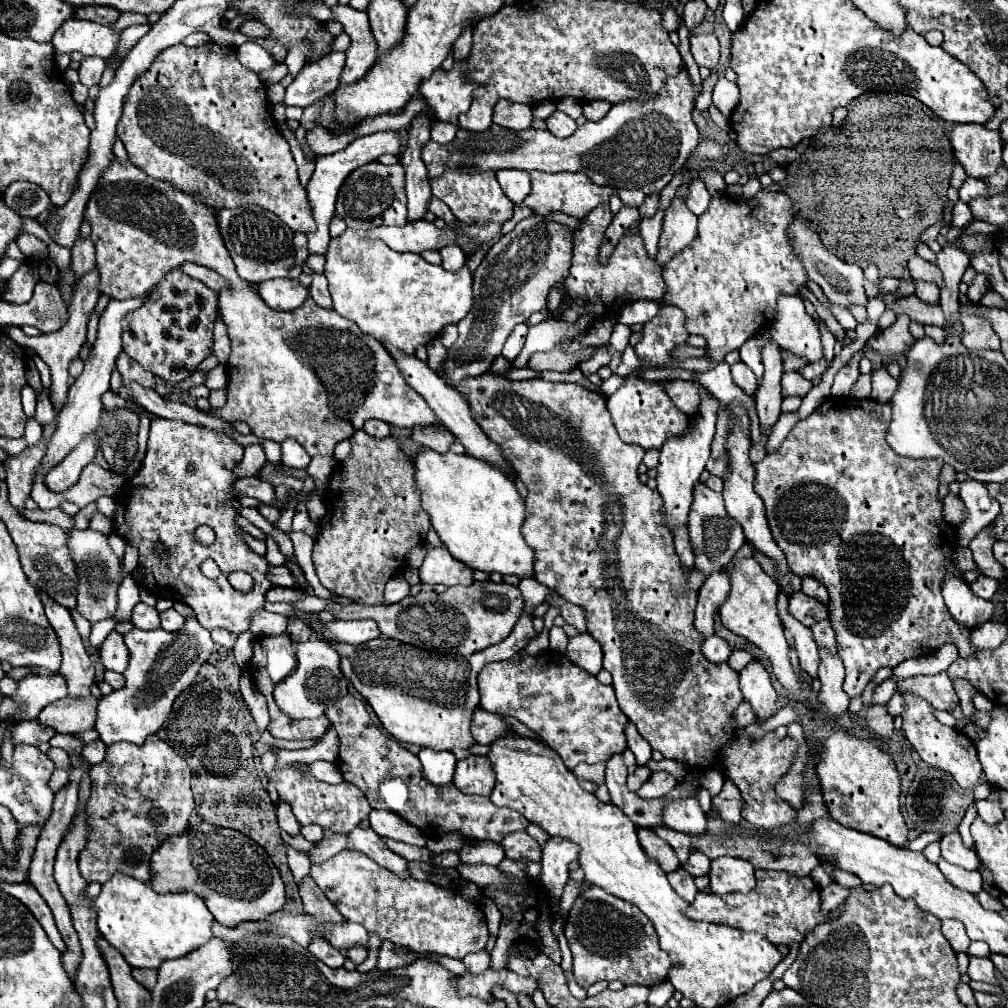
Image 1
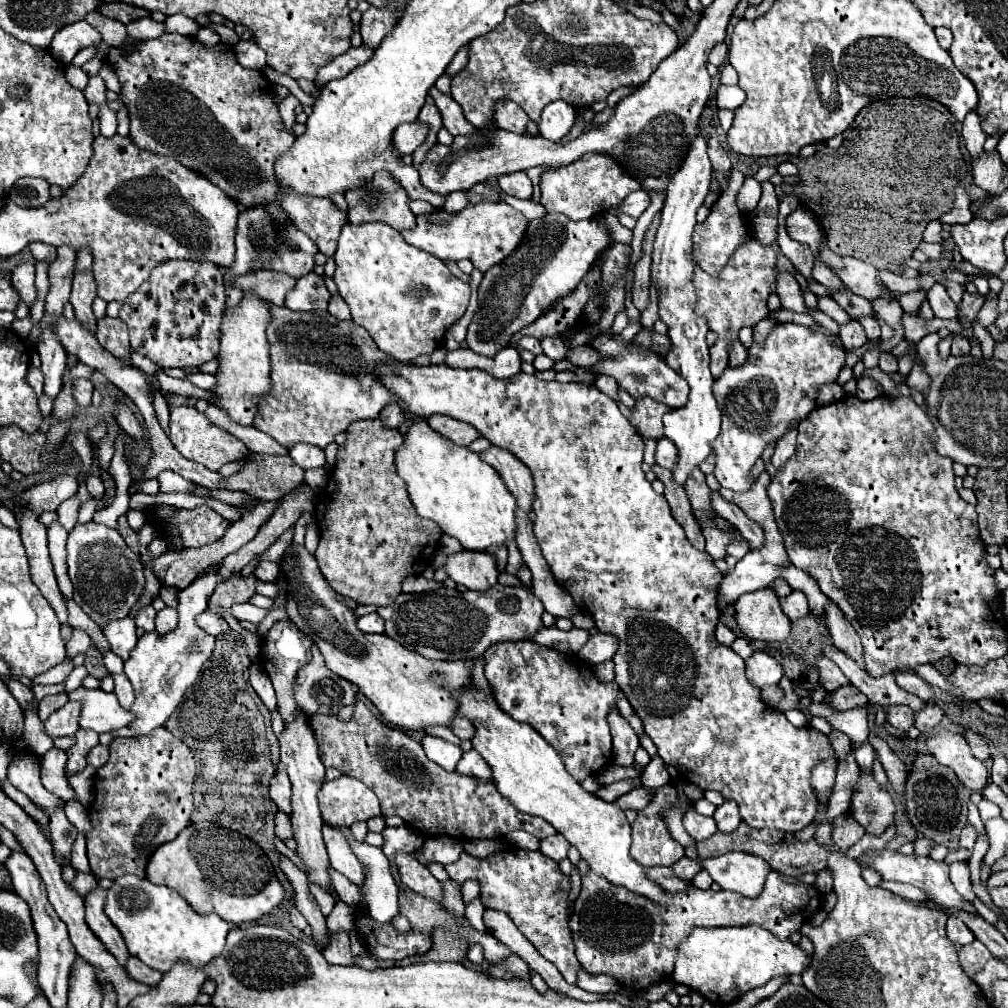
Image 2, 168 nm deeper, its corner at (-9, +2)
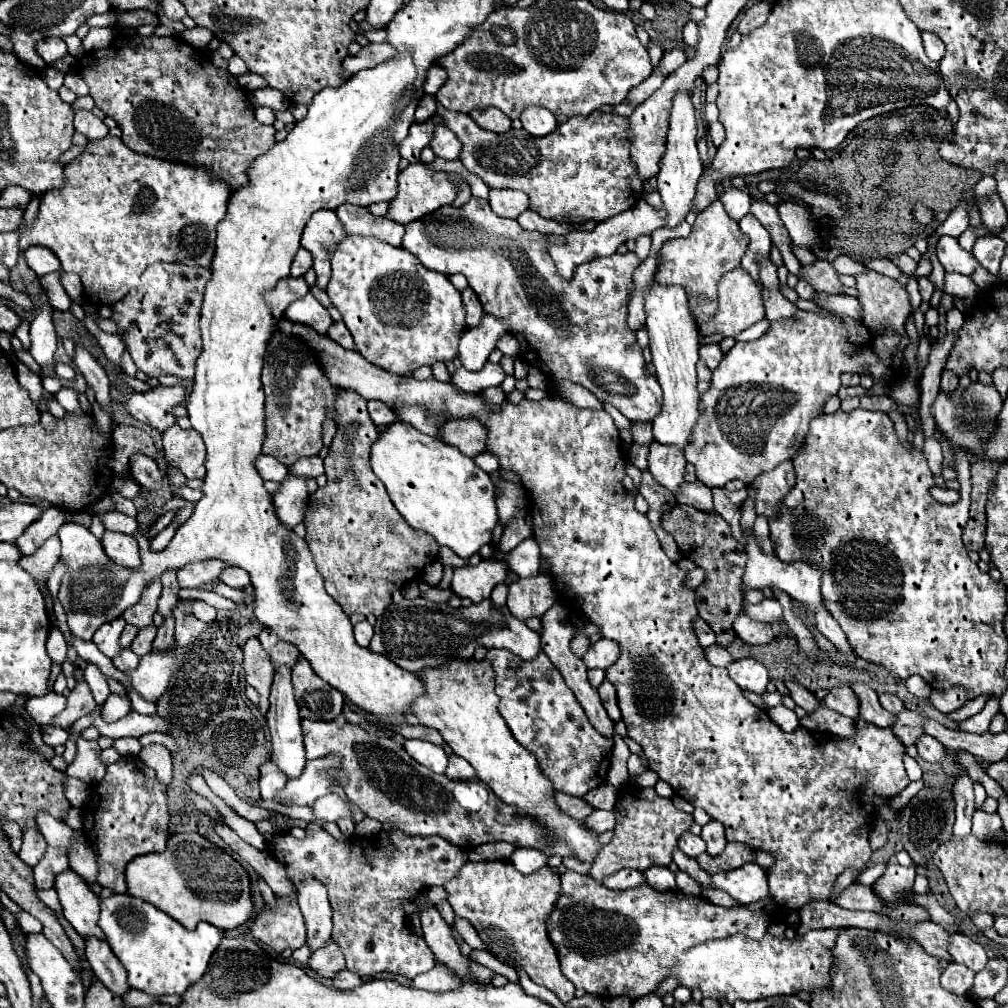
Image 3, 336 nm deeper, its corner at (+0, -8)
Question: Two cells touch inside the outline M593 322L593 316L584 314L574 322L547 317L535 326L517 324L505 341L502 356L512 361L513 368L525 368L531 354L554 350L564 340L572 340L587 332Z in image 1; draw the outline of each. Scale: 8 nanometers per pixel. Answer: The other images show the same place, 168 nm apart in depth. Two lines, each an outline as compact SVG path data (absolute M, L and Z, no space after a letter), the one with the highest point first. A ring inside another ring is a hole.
M588 314L579 316L574 322L560 318L547 317L539 324L528 325L526 342L521 353L512 360L513 368L527 367L529 357L535 352L554 350L564 340L572 340L577 335L584 334L592 326L594 317Z
M528 323L517 324L511 335L507 337L502 349L502 356L509 361L515 360L525 345L528 334Z

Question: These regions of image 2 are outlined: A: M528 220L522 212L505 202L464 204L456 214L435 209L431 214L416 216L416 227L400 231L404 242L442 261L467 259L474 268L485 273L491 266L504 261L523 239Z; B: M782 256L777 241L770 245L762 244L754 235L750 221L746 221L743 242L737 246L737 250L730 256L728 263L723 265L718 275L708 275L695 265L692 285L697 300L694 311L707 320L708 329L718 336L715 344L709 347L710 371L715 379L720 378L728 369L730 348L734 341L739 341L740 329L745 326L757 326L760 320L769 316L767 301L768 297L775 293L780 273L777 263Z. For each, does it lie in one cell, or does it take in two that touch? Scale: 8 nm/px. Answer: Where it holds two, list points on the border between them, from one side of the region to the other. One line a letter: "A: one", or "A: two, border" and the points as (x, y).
A: one
B: one

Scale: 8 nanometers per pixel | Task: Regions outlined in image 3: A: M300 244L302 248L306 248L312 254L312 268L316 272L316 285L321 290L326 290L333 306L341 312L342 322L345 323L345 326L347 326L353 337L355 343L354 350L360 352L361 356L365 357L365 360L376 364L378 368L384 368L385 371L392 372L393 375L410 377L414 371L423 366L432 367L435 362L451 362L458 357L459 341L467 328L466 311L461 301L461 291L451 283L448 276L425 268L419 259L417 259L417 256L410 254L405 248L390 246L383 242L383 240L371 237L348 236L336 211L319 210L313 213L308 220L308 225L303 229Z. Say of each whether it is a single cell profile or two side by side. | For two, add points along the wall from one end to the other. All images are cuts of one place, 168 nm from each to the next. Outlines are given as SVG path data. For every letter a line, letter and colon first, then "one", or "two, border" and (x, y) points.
A: two, border (347, 235), (338, 245), (330, 260), (331, 273), (326, 289)

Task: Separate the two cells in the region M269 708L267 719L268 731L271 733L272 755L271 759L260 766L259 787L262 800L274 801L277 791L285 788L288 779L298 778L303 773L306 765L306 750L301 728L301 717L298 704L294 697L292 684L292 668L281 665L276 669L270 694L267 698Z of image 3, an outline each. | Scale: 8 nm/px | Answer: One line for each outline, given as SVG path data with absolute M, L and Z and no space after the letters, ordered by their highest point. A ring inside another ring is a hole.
M281 665L276 669L270 694L267 698L269 708L265 719L267 719L268 731L271 733L272 755L271 759L276 761L277 767L286 774L288 779L298 778L303 773L306 765L306 750L304 747L304 737L301 728L301 717L298 704L294 697L292 684L292 668Z
M272 759L260 766L259 787L262 800L274 801L277 791L285 788L287 776L277 767L276 761Z

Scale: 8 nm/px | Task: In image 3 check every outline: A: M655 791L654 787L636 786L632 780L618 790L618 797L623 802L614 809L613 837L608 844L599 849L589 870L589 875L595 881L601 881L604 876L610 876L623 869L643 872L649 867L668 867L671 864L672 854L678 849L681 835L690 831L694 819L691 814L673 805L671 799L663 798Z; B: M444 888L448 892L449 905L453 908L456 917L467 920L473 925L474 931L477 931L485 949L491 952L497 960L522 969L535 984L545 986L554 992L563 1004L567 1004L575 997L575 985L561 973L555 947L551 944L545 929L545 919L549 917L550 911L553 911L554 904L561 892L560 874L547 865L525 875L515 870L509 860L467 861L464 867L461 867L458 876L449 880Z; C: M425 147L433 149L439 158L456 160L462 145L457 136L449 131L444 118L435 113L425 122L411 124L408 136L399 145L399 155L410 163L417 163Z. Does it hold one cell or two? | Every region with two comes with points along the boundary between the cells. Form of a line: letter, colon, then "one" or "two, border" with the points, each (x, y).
A: one
B: one
C: two, border (445, 125), (440, 124), (435, 129), (428, 143), (429, 146)

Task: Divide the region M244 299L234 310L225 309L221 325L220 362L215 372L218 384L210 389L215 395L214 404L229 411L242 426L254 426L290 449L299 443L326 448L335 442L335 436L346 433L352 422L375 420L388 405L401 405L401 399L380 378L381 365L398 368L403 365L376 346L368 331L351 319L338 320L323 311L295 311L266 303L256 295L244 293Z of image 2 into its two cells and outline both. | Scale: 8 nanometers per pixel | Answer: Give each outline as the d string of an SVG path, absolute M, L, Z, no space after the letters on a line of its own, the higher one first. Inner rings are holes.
M244 293L243 296L243 301L234 310L225 309L217 356L220 366L215 372L218 384L210 391L215 395L213 403L229 411L233 420L242 426L252 426L257 405L262 395L269 390L271 383L269 343L266 334L270 315L266 301L258 299L251 293Z
M267 303L267 309L270 315L266 334L271 383L257 405L253 419L254 428L268 434L287 449L299 443L324 449L331 442L335 442L334 437L337 434L346 433L352 422L375 420L388 405L402 404L399 396L380 378L380 367L387 365L388 368L398 368L403 362L380 350L365 328L357 326L351 319L338 320L328 311L295 311L273 303Z

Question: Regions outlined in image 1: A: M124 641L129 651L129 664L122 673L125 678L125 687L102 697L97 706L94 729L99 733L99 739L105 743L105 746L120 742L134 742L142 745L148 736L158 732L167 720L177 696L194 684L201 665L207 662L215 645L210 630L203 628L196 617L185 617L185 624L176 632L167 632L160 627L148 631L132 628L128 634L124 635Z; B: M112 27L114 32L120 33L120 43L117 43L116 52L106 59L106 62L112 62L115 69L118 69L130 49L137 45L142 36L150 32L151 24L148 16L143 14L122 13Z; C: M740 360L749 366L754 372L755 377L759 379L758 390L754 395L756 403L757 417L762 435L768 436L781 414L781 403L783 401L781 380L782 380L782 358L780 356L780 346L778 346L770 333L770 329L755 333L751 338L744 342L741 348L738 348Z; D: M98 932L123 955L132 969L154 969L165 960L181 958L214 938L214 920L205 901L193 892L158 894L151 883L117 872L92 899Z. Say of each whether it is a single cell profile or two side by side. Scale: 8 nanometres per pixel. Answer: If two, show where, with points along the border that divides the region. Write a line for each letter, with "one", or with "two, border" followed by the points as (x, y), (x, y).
A: one
B: two, border (149, 24), (132, 24), (119, 32)
C: two, border (771, 339), (763, 346), (760, 352), (763, 373), (759, 379)
D: one

